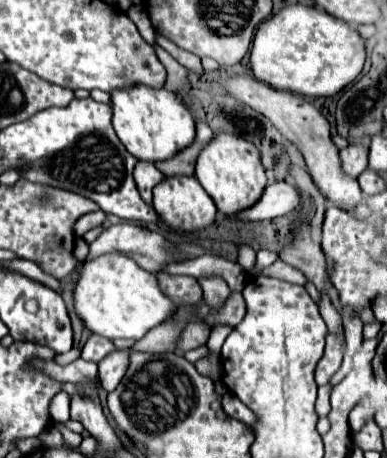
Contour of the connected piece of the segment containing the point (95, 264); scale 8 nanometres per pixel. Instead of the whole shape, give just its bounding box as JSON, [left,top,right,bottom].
[73,253,173,339]

